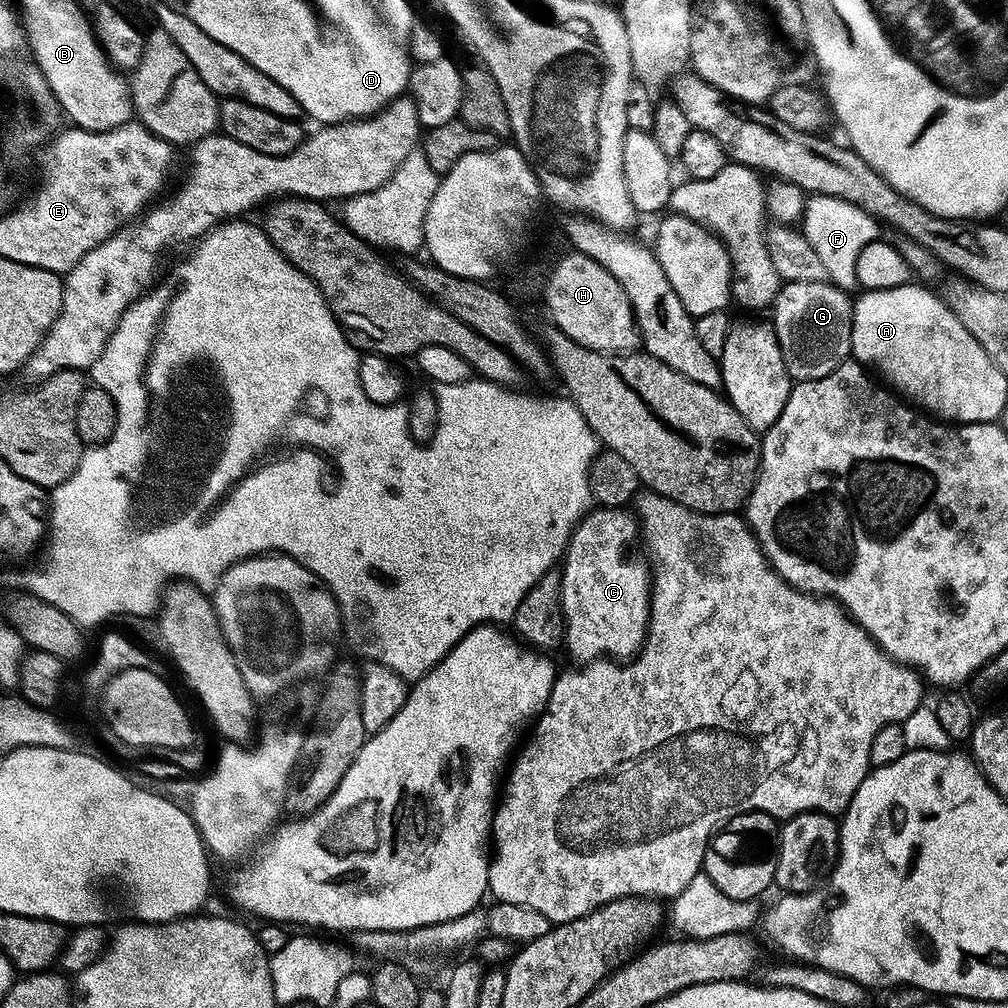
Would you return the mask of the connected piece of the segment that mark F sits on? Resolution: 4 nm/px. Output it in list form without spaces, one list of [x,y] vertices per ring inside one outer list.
[[[809,195],[804,201],[802,231],[814,254],[822,258],[822,266],[826,266],[828,280],[838,288],[852,290],[857,287],[858,254],[871,249],[881,239],[882,228],[873,216],[842,198]]]

